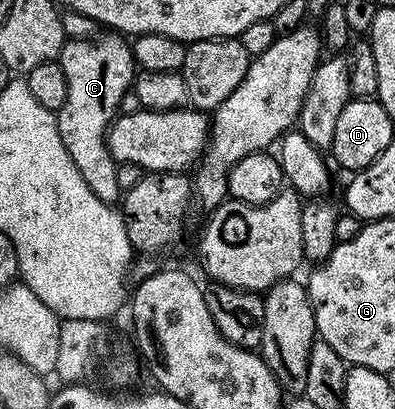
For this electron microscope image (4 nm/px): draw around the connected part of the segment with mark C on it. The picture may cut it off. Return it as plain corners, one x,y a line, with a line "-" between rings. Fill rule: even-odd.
102,32
93,38
71,38
62,46
60,61
68,80
68,100
56,112
64,147
92,192
102,202
117,203
124,192
116,180
119,163
110,155
106,133
119,113
122,97
131,93
136,77
131,43
114,32

